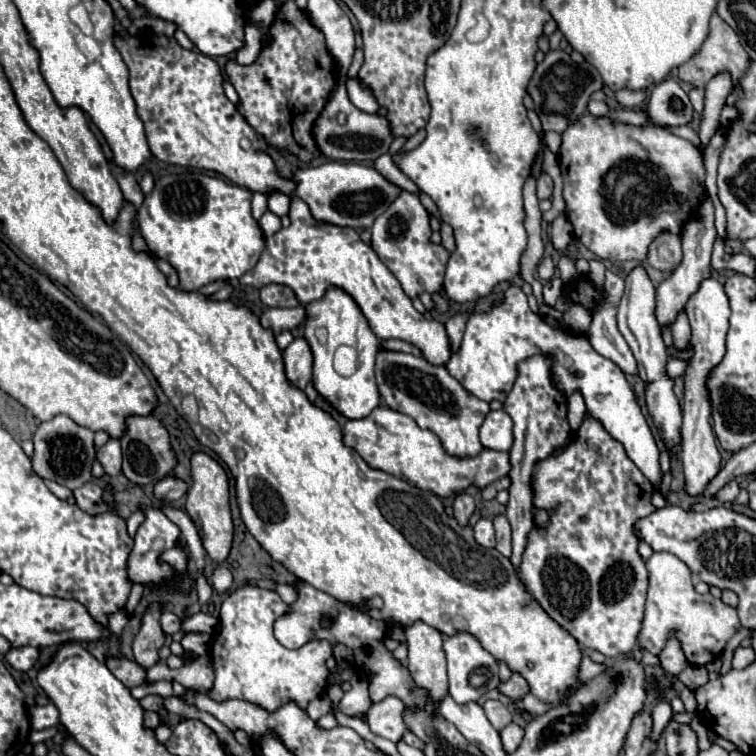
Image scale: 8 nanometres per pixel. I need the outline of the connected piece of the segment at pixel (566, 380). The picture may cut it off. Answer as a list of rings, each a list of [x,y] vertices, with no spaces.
[[[509,287],[505,291],[503,303],[493,307],[491,313],[471,313],[461,349],[451,355],[445,367],[475,397],[483,401],[505,401],[517,379],[517,365],[533,355],[551,357],[555,387],[567,397],[569,393],[573,393],[573,389],[577,389],[585,399],[587,413],[597,419],[605,427],[605,431],[625,447],[627,457],[653,485],[657,485],[661,481],[659,449],[641,413],[641,407],[635,401],[635,393],[625,379],[625,373],[621,373],[621,369],[613,365],[613,361],[601,357],[589,345],[589,339],[585,335],[575,335],[565,327],[553,329],[551,325],[545,325],[545,319],[529,309],[527,297],[521,287]]]

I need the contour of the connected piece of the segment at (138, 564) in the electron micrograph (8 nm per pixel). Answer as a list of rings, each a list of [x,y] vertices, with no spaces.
[[[143,507],[143,523],[139,525],[137,529],[137,535],[135,535],[135,547],[129,555],[129,563],[127,563],[127,569],[129,569],[129,577],[133,583],[143,583],[145,587],[151,587],[151,585],[157,585],[157,583],[163,583],[165,579],[173,577],[173,571],[169,565],[165,563],[159,563],[159,555],[165,551],[165,549],[171,549],[179,539],[181,539],[181,531],[175,523],[171,523],[163,513],[161,509],[155,509],[155,507]]]

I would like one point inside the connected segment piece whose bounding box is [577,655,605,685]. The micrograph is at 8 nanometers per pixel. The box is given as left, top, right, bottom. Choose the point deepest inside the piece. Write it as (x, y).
(587, 670)

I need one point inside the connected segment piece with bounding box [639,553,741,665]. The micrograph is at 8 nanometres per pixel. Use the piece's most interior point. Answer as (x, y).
(703, 623)

